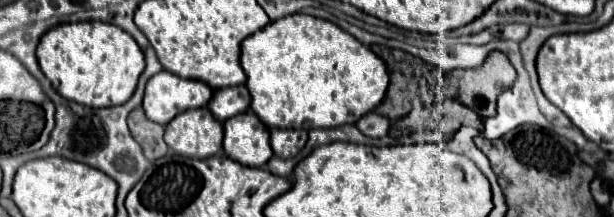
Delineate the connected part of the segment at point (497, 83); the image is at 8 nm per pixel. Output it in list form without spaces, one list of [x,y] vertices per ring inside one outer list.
[[[487,56],[487,60],[481,66],[477,66],[477,68],[471,68],[471,70],[453,70],[449,74],[447,92],[449,92],[451,98],[455,98],[461,104],[465,104],[471,110],[475,110],[481,118],[489,118],[489,116],[497,114],[497,110],[495,110],[497,96],[503,90],[511,88],[513,82],[515,82],[515,78],[517,78],[517,72],[511,66],[511,62],[507,60],[507,56]]]

